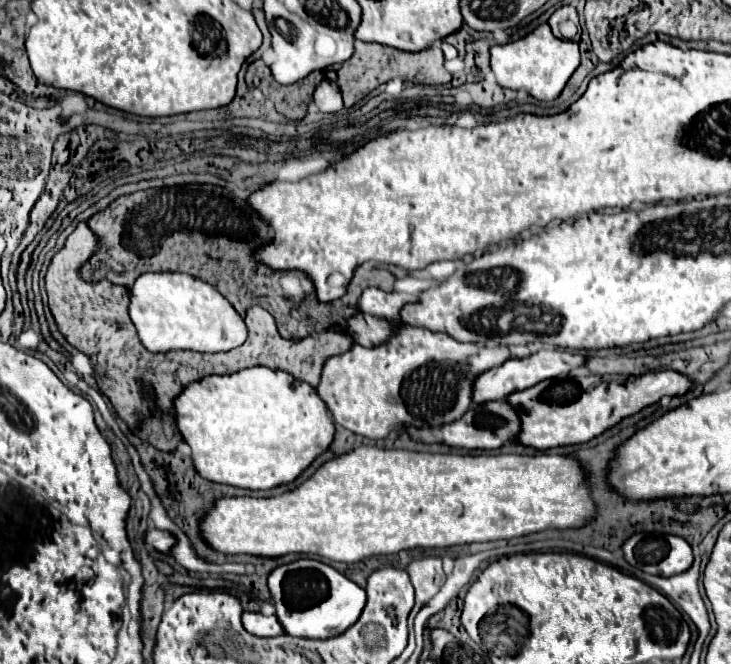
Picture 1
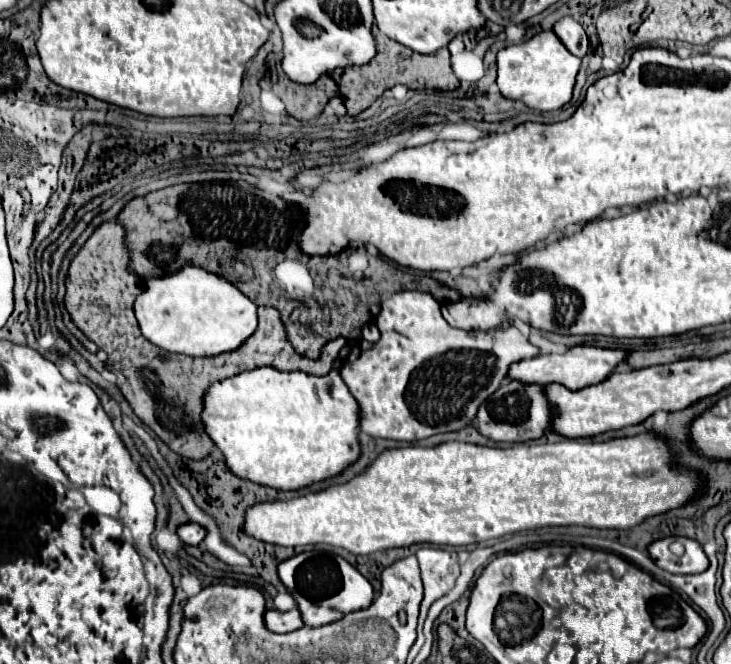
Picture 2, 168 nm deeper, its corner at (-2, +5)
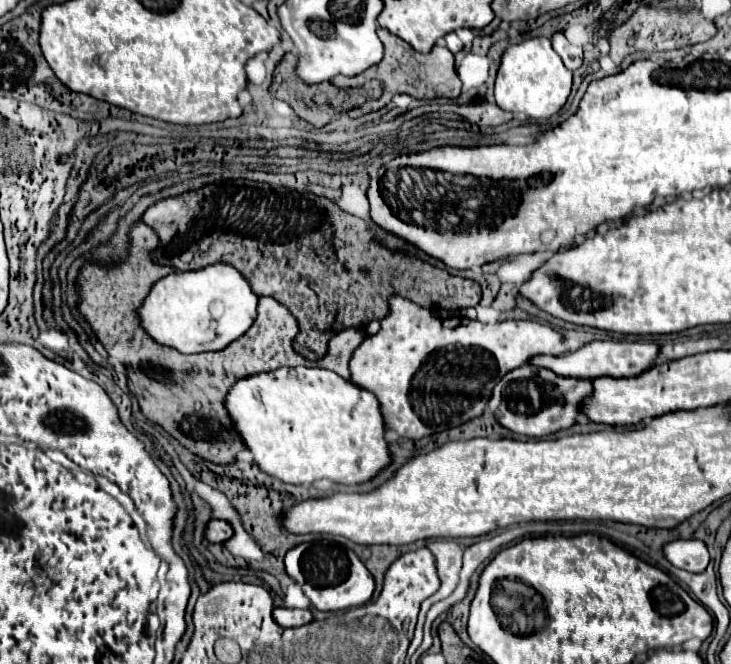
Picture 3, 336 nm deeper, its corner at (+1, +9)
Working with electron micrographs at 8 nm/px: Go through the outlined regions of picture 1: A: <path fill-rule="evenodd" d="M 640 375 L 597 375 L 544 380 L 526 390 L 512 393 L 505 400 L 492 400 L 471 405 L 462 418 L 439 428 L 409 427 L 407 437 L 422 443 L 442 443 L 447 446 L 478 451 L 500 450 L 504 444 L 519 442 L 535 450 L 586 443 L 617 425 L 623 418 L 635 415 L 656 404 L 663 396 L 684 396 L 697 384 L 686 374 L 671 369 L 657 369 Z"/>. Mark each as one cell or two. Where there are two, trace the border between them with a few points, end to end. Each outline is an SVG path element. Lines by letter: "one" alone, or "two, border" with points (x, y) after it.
A: two, border (507, 399), (517, 412), (520, 422), (518, 441)

